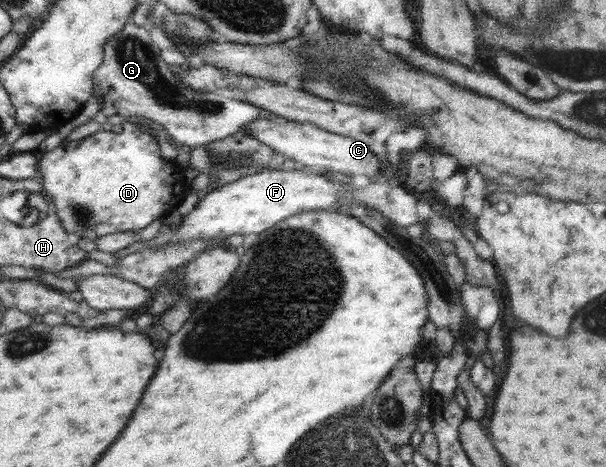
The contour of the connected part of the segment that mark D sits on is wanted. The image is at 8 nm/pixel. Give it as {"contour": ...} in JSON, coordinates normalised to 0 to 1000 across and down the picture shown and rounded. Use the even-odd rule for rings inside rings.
{"contour":[[[208,253],[200,281],[165,276],[132,302],[112,302],[66,334],[66,383],[79,433],[92,441],[102,482],[119,507],[158,510],[191,497],[243,488],[264,463],[290,445],[312,407],[310,366],[299,366],[289,345],[276,345],[262,323],[259,298],[223,268],[223,255]]]}

